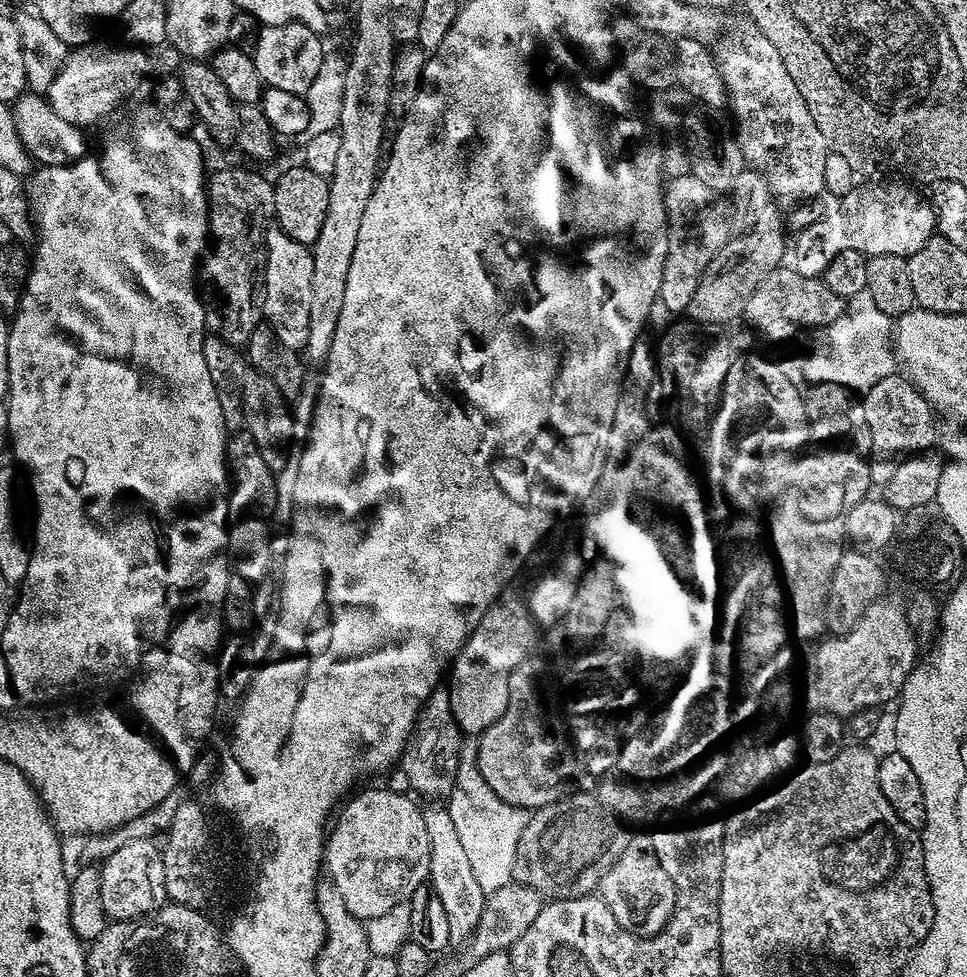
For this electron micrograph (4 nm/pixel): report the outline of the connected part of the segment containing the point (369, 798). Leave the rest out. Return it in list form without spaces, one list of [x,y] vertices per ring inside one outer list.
[[[366,790],[360,793],[358,796],[353,795],[344,805],[344,810],[340,814],[340,820],[331,829],[329,838],[325,845],[325,869],[328,872],[334,882],[335,893],[340,897],[340,900],[346,905],[347,910],[352,916],[357,919],[367,922],[374,917],[381,917],[382,914],[386,914],[387,911],[392,910],[394,906],[398,906],[402,903],[407,903],[414,892],[414,890],[421,888],[425,885],[425,882],[429,879],[430,868],[430,836],[426,829],[426,822],[424,818],[423,809],[412,800],[411,795],[404,795],[394,790]]]

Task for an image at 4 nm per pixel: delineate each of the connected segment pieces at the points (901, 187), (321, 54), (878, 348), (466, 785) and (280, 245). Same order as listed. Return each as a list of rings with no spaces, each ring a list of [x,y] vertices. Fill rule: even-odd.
[[[860,182],[857,188],[852,188],[836,204],[836,209],[829,216],[821,215],[810,226],[806,226],[800,232],[795,233],[796,261],[794,267],[798,274],[806,278],[815,276],[823,277],[826,266],[834,262],[837,254],[842,250],[858,250],[863,256],[881,256],[882,254],[894,254],[905,258],[912,256],[936,232],[936,212],[932,208],[931,199],[924,196],[911,183],[896,182],[900,184],[872,184],[876,182]]]
[[[291,20],[289,24],[265,24],[257,31],[256,46],[250,55],[261,80],[267,87],[304,94],[318,74],[326,55],[321,33]]]
[[[867,290],[851,297],[844,305],[844,315],[824,325],[812,340],[812,353],[804,364],[809,385],[837,384],[863,394],[870,386],[897,371],[898,361],[892,347],[893,317],[882,314]]]
[[[466,740],[461,743],[458,774],[455,784],[447,799],[446,807],[453,819],[454,830],[465,847],[474,879],[482,886],[485,894],[494,890],[502,890],[502,886],[513,883],[512,871],[516,861],[518,842],[522,838],[522,830],[526,830],[529,809],[515,808],[512,804],[502,802],[477,770],[477,743]]]
[[[269,226],[264,235],[264,263],[262,265],[262,316],[272,327],[278,342],[287,348],[304,350],[310,329],[310,292],[314,262],[312,248],[294,242],[290,234]]]

